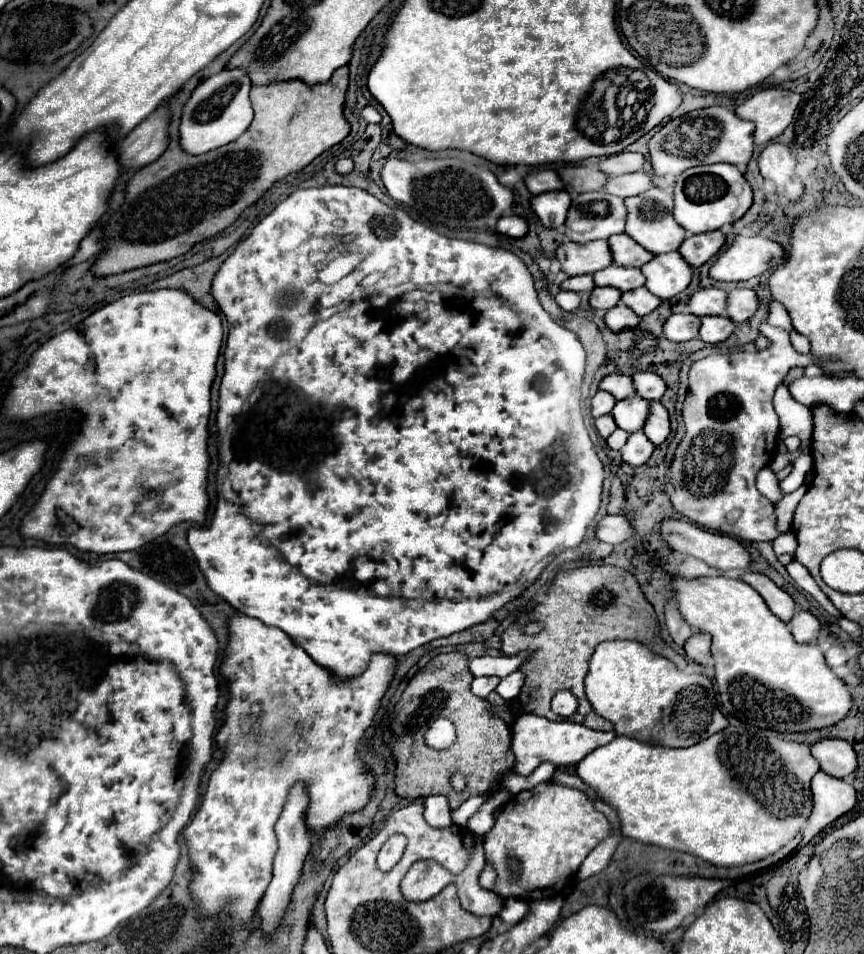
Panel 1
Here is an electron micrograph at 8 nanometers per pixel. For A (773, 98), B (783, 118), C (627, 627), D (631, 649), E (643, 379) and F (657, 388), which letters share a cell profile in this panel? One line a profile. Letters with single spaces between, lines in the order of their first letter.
A B
C
D
E F

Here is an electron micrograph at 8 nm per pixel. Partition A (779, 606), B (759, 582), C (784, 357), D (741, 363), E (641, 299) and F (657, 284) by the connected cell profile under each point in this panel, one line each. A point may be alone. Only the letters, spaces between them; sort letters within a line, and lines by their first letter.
A B
C D
E
F

